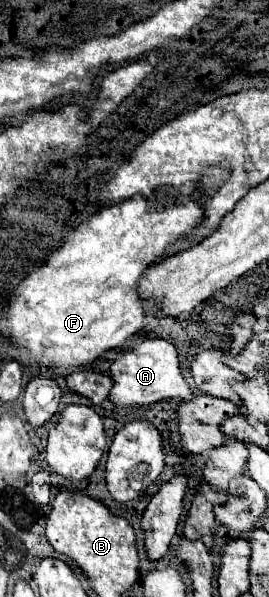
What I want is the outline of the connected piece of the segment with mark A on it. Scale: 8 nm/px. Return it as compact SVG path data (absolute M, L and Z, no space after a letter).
M145 339L141 345L133 347L131 351L127 351L119 359L115 359L107 373L113 379L109 401L119 407L123 407L123 405L149 405L149 403L169 399L169 397L189 399L193 395L181 375L177 347L165 339Z

